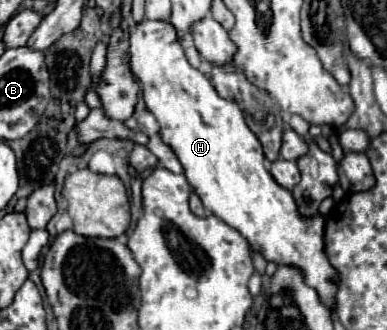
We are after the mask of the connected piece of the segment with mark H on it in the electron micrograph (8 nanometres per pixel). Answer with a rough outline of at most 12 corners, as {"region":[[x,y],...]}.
{"region":[[170,22],[130,66],[206,210],[334,310],[324,216],[302,218],[236,102]]}

